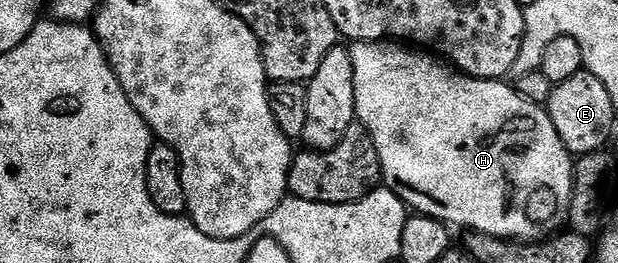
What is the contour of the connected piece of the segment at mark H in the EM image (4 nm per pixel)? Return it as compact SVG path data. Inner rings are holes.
M395 41L358 42L351 47L354 64L354 100L359 125L370 132L374 148L380 157L380 176L383 185L400 197L409 211L425 214L447 224L449 227L465 226L465 231L489 234L499 238L513 238L515 242L543 242L544 239L561 233L568 220L568 209L572 203L572 188L576 184L573 155L562 144L547 109L526 100L516 90L515 85L504 80L490 78L469 78L467 74L454 72L447 61L433 56L420 48L409 48Z

